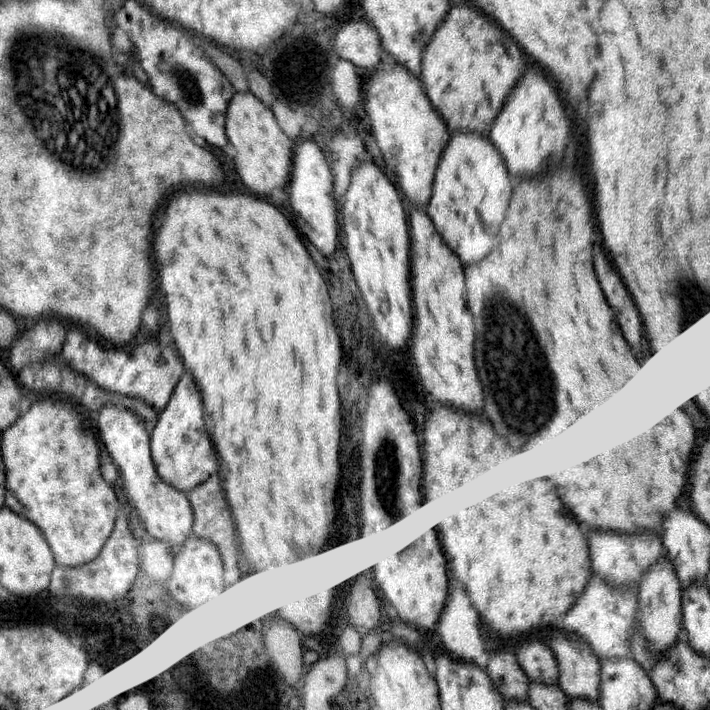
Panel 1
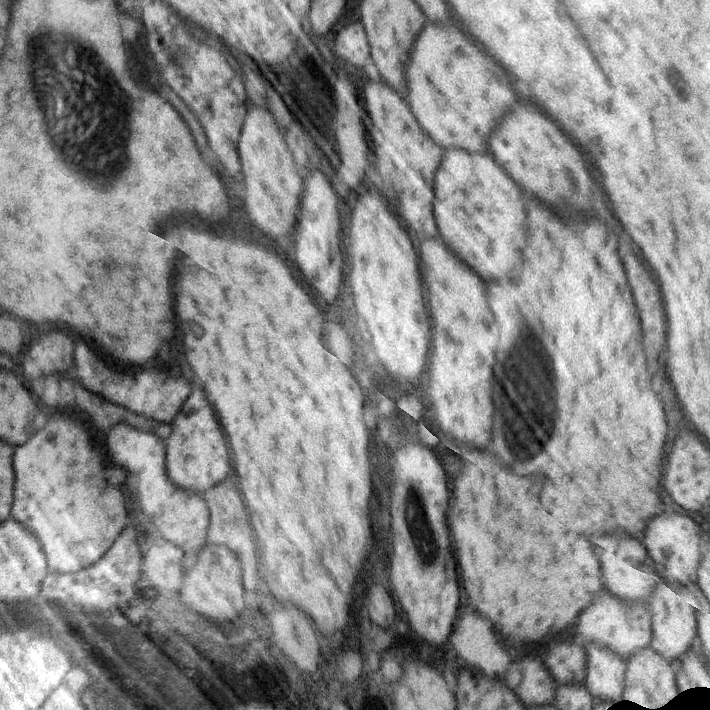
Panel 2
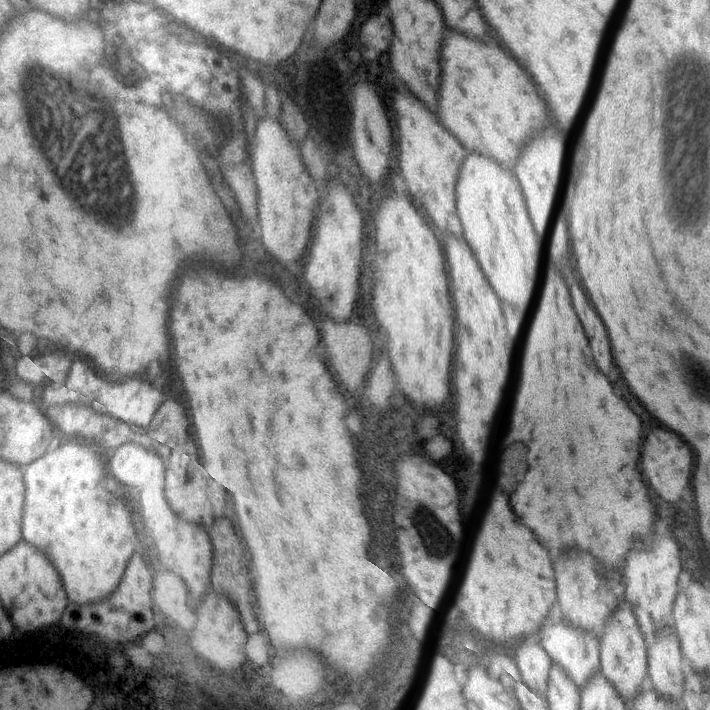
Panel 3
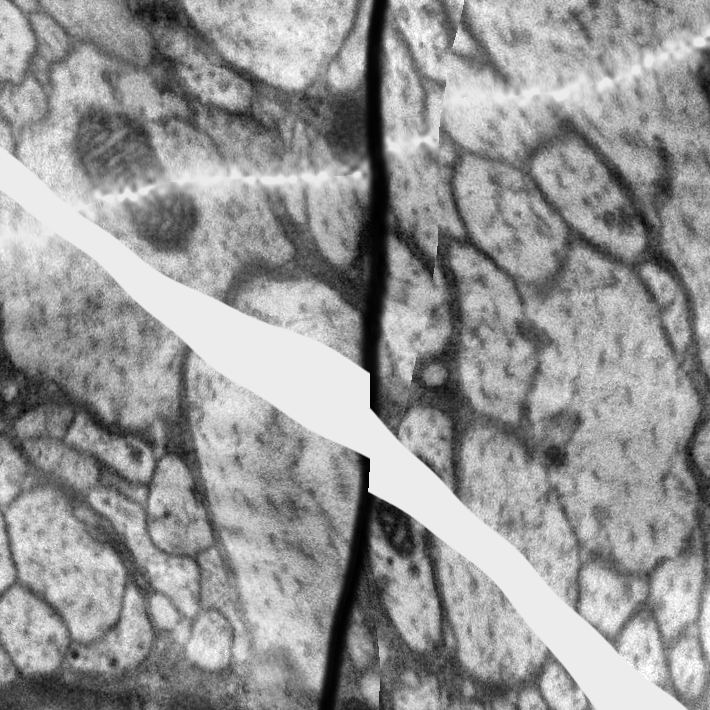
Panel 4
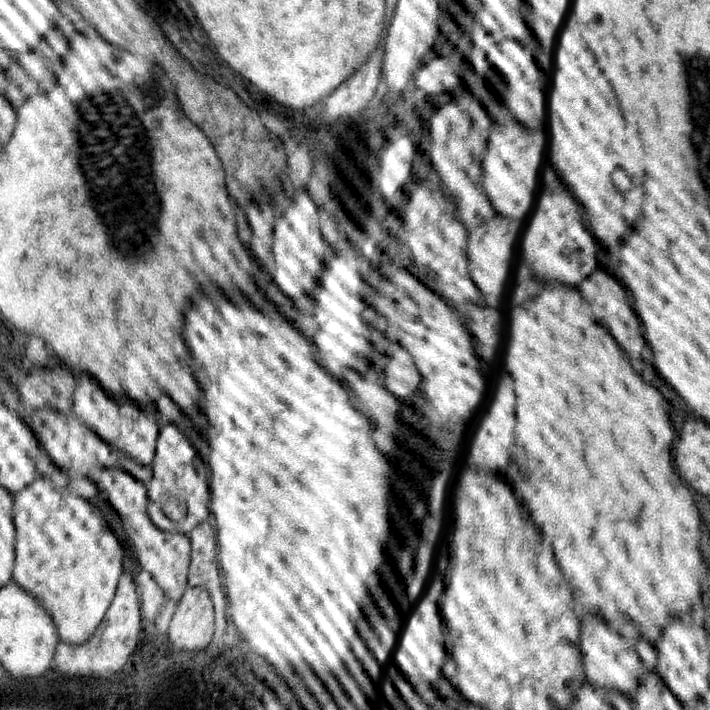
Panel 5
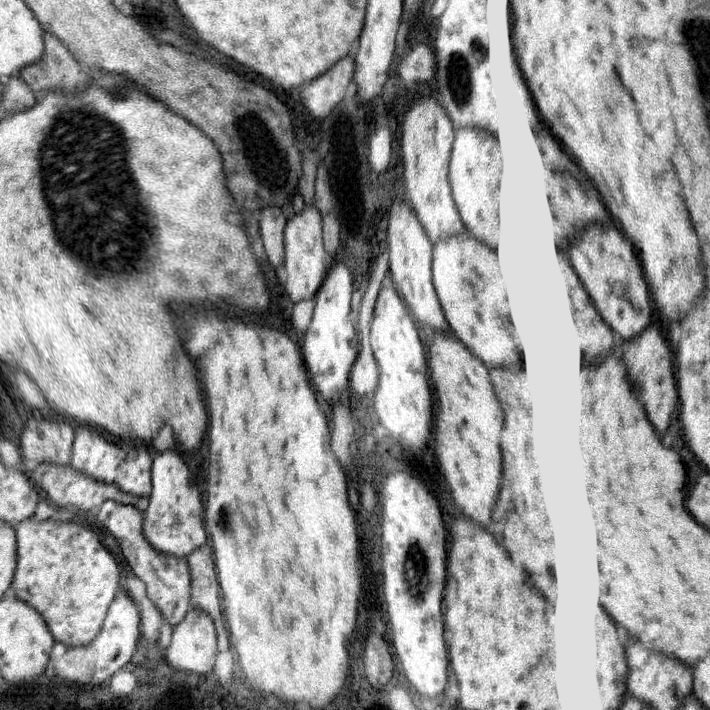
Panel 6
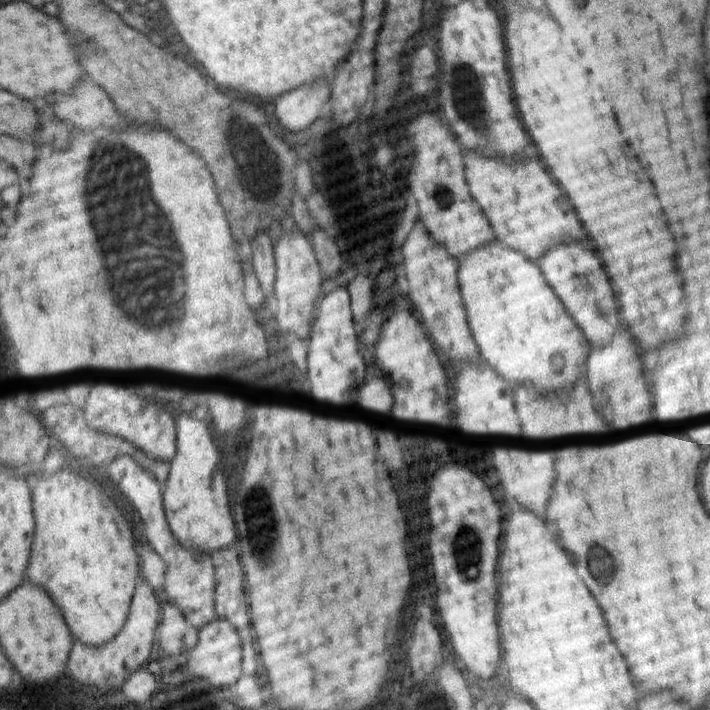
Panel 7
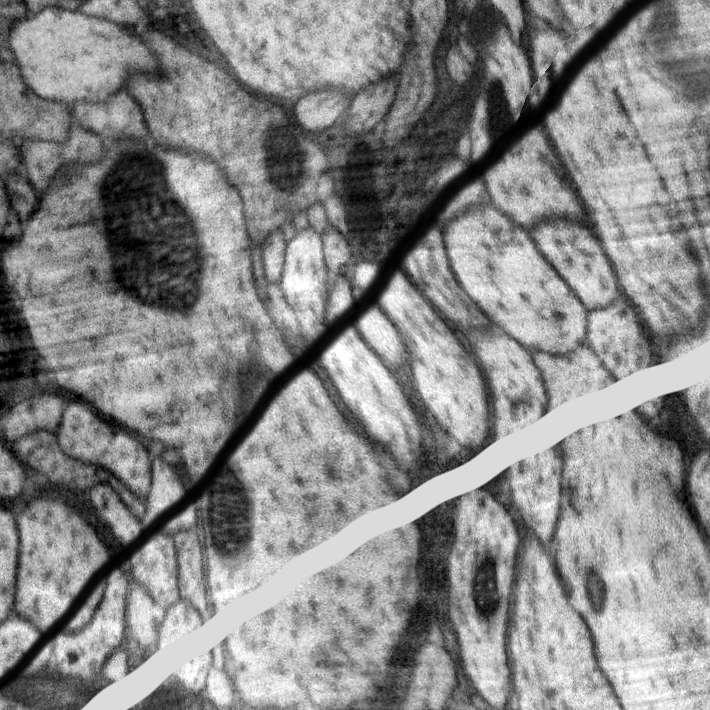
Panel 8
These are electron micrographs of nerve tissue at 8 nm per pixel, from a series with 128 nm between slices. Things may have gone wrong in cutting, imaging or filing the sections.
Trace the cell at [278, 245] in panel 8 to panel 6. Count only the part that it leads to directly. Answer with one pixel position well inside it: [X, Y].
[272, 220]

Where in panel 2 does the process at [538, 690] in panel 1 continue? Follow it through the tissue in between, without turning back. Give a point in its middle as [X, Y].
[573, 698]

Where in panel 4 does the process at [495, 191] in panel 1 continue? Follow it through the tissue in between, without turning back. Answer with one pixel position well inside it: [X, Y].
[514, 227]

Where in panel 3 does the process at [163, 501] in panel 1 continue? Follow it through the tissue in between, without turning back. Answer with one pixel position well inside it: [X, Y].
[186, 549]

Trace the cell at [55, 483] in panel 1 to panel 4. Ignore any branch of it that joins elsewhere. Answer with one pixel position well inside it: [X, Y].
[68, 563]

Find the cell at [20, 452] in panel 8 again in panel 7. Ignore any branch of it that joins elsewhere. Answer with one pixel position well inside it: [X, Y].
[68, 423]

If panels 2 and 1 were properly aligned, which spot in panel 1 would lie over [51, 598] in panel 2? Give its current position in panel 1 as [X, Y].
[62, 599]

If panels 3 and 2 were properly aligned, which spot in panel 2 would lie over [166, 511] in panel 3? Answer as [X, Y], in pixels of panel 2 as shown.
[161, 494]

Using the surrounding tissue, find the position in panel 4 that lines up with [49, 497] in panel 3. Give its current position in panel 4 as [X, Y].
[30, 526]

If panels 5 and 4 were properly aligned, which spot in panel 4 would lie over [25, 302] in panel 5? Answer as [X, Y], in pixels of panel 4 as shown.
[47, 361]

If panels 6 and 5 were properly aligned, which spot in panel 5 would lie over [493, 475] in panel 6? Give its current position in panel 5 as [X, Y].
[517, 442]

